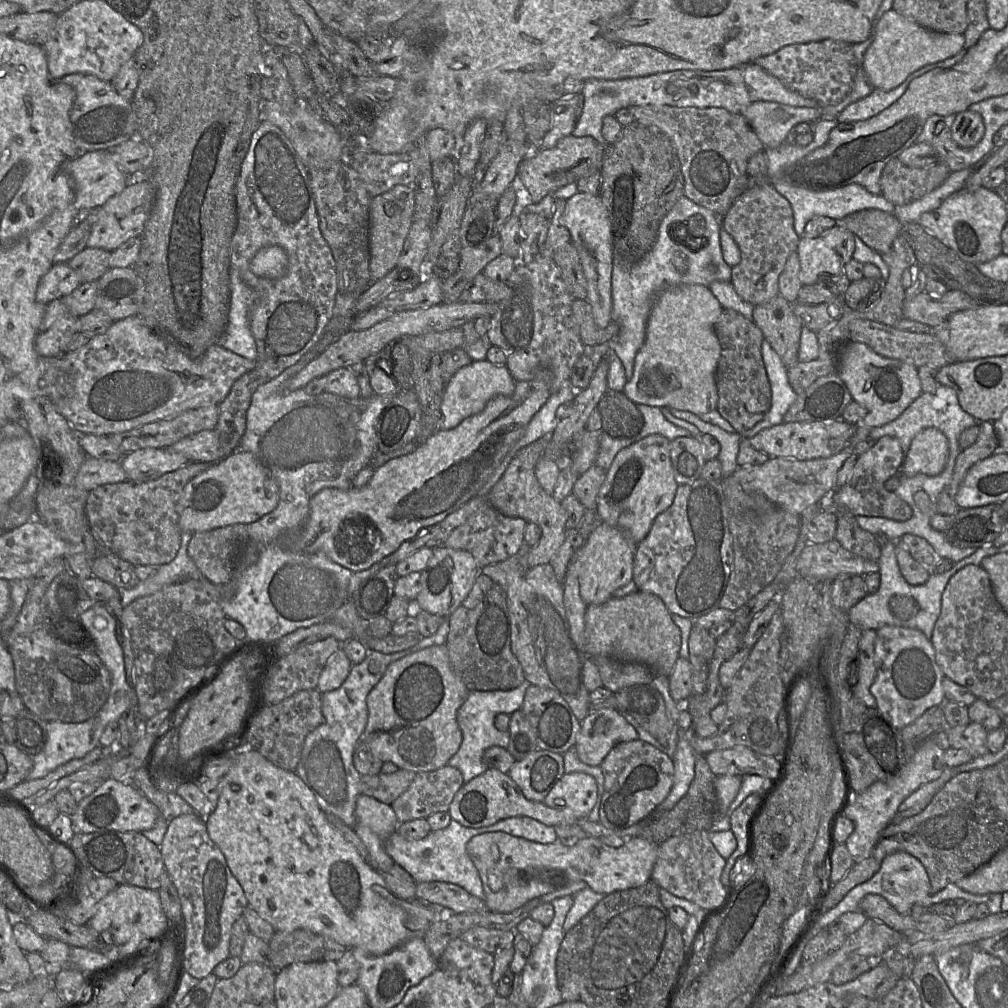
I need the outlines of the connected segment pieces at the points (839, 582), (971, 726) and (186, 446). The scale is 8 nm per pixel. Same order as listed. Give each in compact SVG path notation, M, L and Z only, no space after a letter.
M841 574L831 584L831 601L835 607L845 612L867 594L863 576L860 575Z
M969 723L959 728L946 728L951 747L964 749L973 758L990 753L987 748L987 733L988 731L978 723Z
M216 429L199 431L165 448L181 453L190 462L218 462L223 459Z

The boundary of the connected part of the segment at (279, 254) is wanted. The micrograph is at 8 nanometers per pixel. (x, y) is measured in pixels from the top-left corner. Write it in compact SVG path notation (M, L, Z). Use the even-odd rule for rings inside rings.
M279 246L261 248L250 261L250 270L258 277L279 279L288 269L286 252Z

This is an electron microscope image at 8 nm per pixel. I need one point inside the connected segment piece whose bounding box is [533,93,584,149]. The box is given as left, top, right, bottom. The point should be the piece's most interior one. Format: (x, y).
(565, 112)

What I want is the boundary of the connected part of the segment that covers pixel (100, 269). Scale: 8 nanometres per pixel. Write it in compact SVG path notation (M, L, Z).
M85 247L68 262L81 278L81 283L98 281L109 269L111 252L101 248Z

